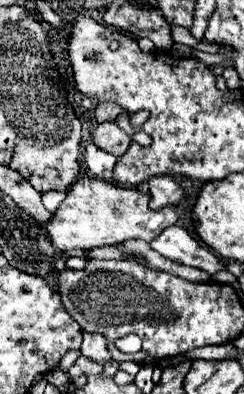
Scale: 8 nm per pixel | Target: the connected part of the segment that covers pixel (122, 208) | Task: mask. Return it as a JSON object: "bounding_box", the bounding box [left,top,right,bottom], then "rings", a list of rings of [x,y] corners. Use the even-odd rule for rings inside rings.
{"bounding_box":[44,179,178,251],"rings":[[[78,179],[70,189],[68,197],[60,203],[56,213],[48,223],[44,223],[44,231],[50,241],[60,251],[70,251],[76,247],[96,249],[106,245],[124,243],[128,239],[144,239],[152,241],[166,227],[176,225],[178,213],[176,207],[164,207],[160,211],[150,209],[150,195],[138,191],[136,187],[118,187],[104,179]]]}

